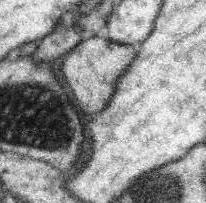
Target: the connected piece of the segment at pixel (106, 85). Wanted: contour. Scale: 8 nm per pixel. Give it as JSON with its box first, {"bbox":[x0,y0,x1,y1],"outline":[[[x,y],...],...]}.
{"bbox":[60,37,138,114],"outline":[[[92,37],[76,43],[76,46],[67,52],[60,70],[64,74],[68,88],[78,101],[78,108],[90,114],[100,113],[112,98],[120,75],[134,61],[136,53],[138,53],[136,46],[115,43],[102,37]]]}

